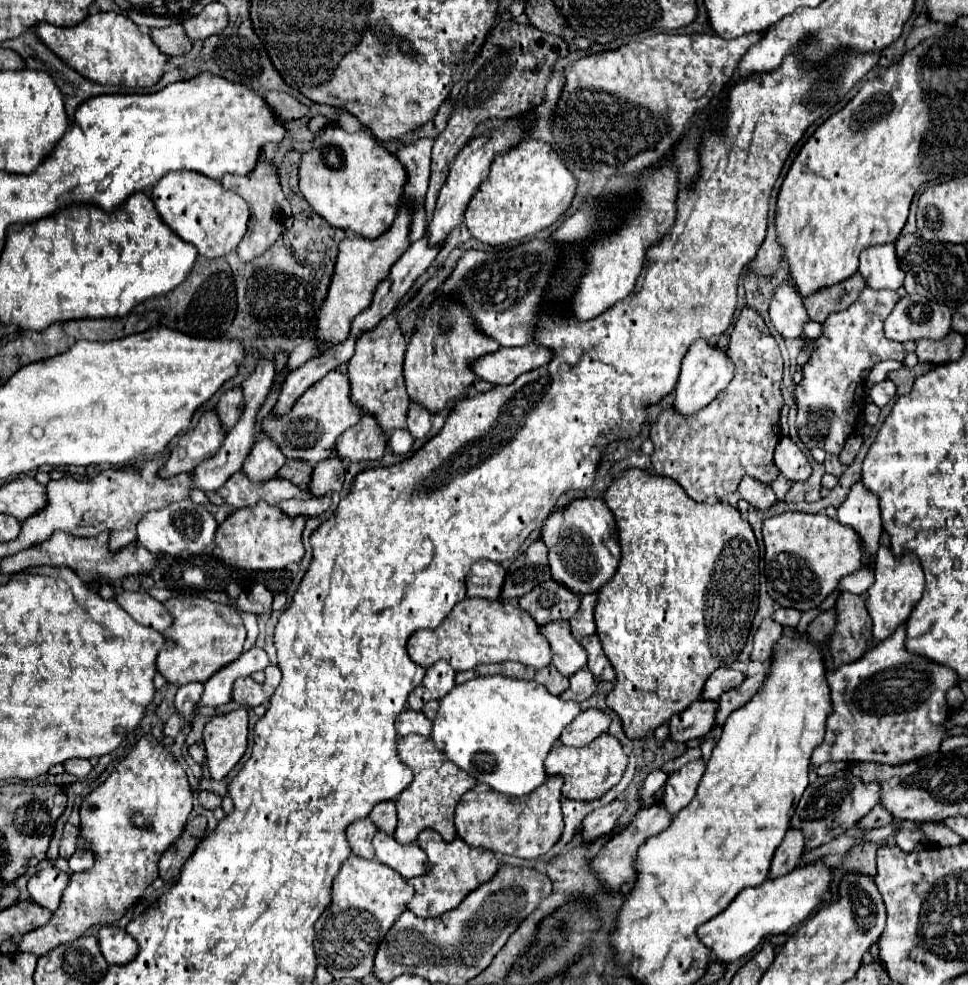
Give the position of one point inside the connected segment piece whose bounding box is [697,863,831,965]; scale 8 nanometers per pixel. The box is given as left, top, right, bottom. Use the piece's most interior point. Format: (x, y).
(758, 912)

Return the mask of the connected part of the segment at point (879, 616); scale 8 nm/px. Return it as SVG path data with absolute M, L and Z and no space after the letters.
M879 545L877 563L875 563L875 583L867 591L869 593L867 611L873 621L873 637L877 643L887 639L901 623L909 619L913 605L917 605L917 601L923 595L923 585L925 585L923 569L917 557L913 557L913 553L903 553L901 557L893 557L889 547Z

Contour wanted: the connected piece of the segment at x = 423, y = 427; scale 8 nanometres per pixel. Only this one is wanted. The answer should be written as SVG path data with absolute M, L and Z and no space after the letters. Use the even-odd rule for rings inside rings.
M411 403L407 413L407 429L413 435L413 439L425 439L431 429L431 413L419 407L417 403Z

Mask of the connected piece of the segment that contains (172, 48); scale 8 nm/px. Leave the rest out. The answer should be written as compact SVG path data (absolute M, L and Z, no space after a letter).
M183 25L151 29L149 35L151 35L153 43L159 47L159 51L165 53L167 57L181 57L191 51L191 41L189 41Z

